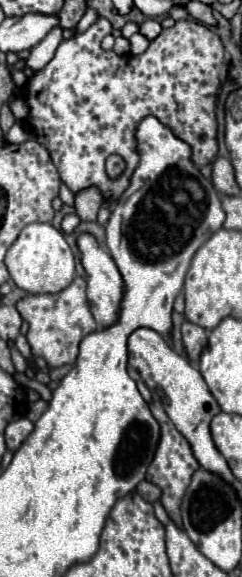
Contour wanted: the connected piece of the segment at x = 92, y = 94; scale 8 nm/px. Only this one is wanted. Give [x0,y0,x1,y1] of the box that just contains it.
[26,18,226,202]

